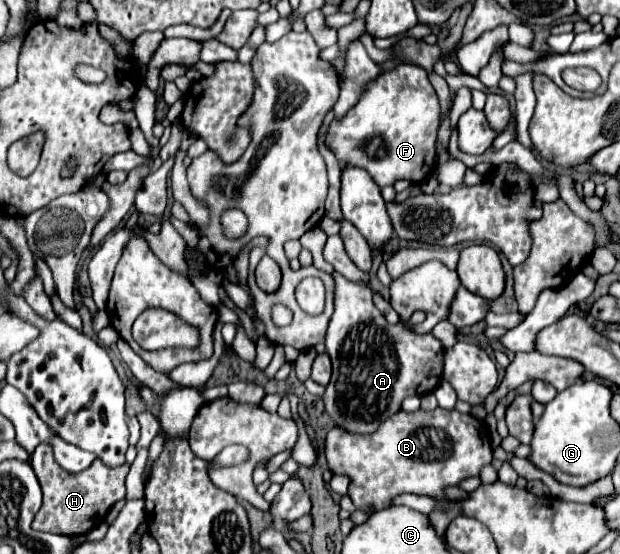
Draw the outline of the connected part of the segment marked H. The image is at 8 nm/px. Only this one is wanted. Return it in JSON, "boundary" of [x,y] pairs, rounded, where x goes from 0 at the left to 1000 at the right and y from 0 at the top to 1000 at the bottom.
{"boundary":[[[66,800],[50,821],[50,843],[69,883],[69,912],[50,948],[56,958],[79,958],[111,969],[137,966],[169,940],[169,930],[185,904],[202,897],[202,861],[208,854],[205,836],[195,843],[169,843],[163,829],[153,829],[140,850],[111,854],[85,829],[85,810],[76,800]]]}

